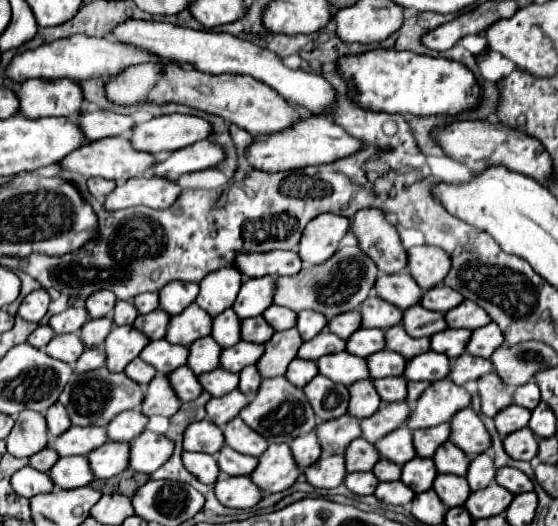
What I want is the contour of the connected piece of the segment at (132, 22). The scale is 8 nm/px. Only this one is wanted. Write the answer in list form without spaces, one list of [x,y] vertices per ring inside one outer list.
[[[126,19],[124,23],[118,23],[110,37],[132,45],[136,49],[148,51],[154,57],[160,57],[160,61],[172,61],[178,65],[190,65],[196,71],[220,75],[220,73],[234,73],[234,75],[252,75],[254,79],[270,85],[274,91],[278,91],[284,99],[304,107],[308,113],[322,113],[332,105],[334,101],[334,89],[328,85],[328,81],[322,75],[306,73],[302,69],[294,71],[282,65],[280,57],[274,55],[268,49],[262,49],[250,41],[238,39],[230,33],[214,33],[214,31],[196,31],[172,23],[160,23],[160,21],[146,21],[146,19]]]

